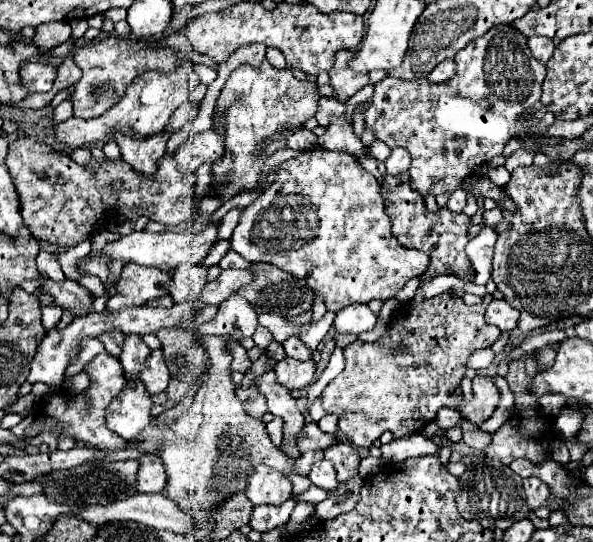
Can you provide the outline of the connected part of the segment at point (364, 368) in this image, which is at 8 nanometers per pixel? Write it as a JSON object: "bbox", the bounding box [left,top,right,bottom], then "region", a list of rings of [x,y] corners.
{"bbox":[321,292,499,446],"region":[[[443,292],[411,308],[405,318],[397,320],[397,326],[395,324],[391,326],[391,334],[387,338],[377,340],[373,344],[351,342],[349,346],[343,348],[345,354],[343,372],[335,380],[331,380],[321,394],[325,412],[339,416],[339,430],[345,434],[347,440],[351,440],[357,446],[371,446],[371,442],[379,438],[385,430],[393,432],[395,438],[418,432],[427,425],[427,422],[435,420],[437,410],[443,406],[459,410],[473,424],[483,424],[485,420],[491,418],[495,406],[499,404],[499,390],[493,384],[493,378],[476,376],[472,380],[473,400],[465,404],[463,398],[451,398],[453,388],[459,386],[459,378],[463,378],[465,374],[465,362],[469,354],[477,348],[491,346],[487,336],[489,326],[483,318],[483,312],[485,312],[483,304],[467,306],[459,296]]]}

